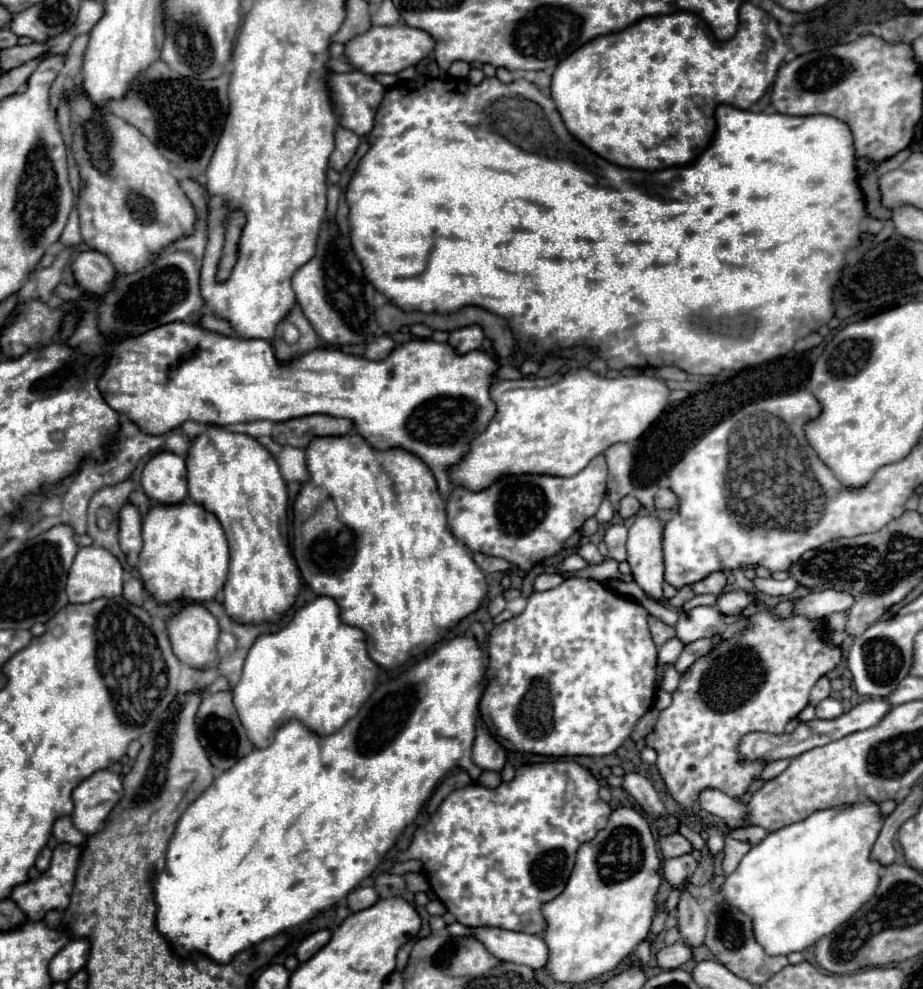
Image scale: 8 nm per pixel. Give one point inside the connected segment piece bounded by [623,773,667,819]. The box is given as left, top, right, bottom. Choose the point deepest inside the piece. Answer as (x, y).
(639, 787)

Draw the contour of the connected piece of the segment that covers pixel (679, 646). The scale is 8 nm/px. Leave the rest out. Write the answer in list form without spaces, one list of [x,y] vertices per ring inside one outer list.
[[[669,639],[665,641],[661,647],[659,647],[659,653],[657,653],[657,681],[663,679],[663,673],[665,673],[665,667],[673,665],[679,657],[679,653],[683,651],[683,643],[679,639]]]

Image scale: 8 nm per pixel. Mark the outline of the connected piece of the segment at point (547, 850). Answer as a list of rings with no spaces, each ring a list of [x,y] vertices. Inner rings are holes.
[[[575,761],[523,765],[511,783],[501,783],[497,789],[485,789],[475,783],[453,791],[435,815],[415,831],[407,859],[423,861],[431,889],[461,925],[543,935],[547,927],[541,913],[543,903],[563,893],[579,845],[595,839],[611,815],[611,807],[599,799],[597,791],[597,779]]]

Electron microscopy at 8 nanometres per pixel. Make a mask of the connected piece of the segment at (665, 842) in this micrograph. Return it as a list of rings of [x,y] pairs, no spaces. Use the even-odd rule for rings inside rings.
[[[673,833],[673,835],[667,835],[667,837],[661,837],[661,851],[663,855],[669,859],[669,857],[681,857],[681,855],[687,855],[693,851],[693,845],[687,837],[683,837],[681,833]]]

